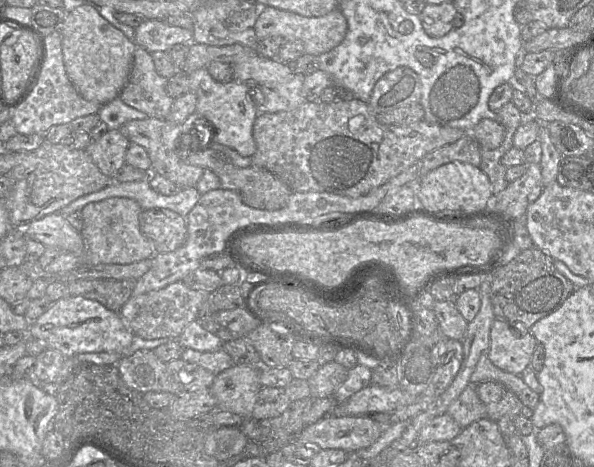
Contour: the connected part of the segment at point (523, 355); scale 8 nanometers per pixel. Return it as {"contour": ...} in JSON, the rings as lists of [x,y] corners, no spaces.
{"contour":[[[495,318],[491,326],[487,356],[499,369],[521,375],[530,365],[537,343],[531,332],[516,337],[505,318]]]}

